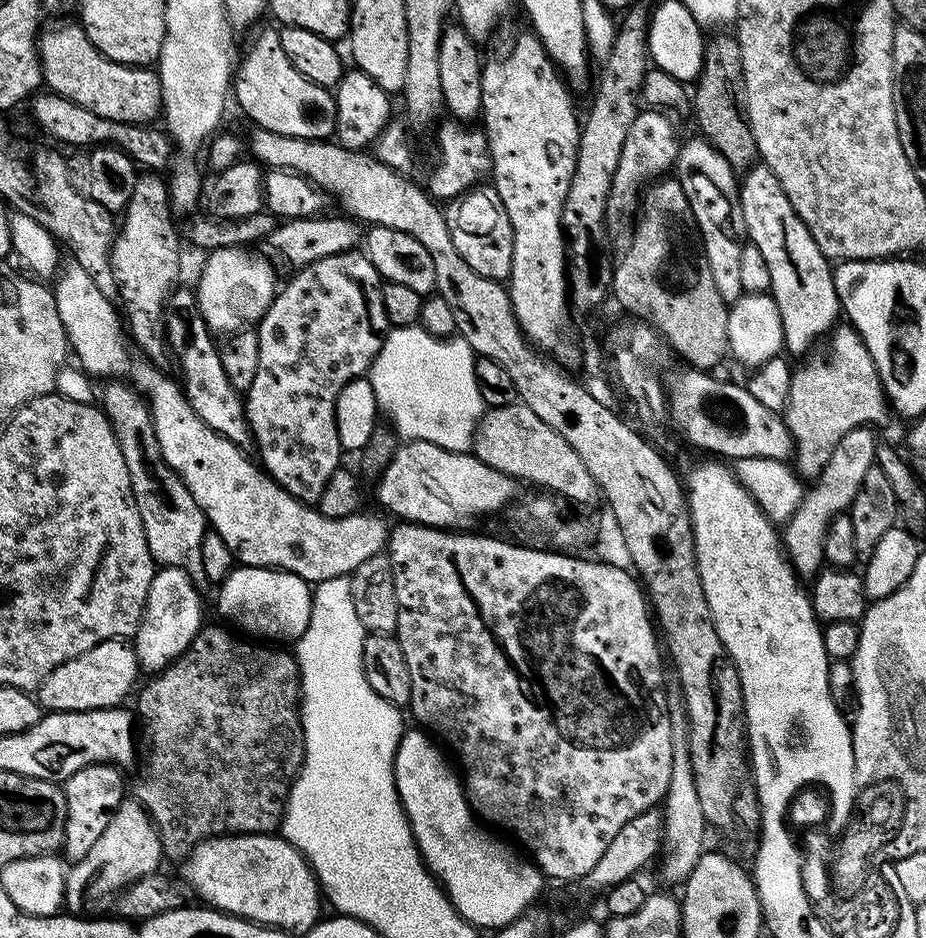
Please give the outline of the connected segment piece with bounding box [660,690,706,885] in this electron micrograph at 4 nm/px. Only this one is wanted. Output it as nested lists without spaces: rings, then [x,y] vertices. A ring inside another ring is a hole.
[[[669,691],[668,713],[674,734],[674,762],[670,764],[670,786],[662,801],[664,844],[666,856],[668,852],[668,861],[661,866],[660,876],[668,884],[679,885],[688,879],[690,870],[694,870],[698,858],[706,851],[706,845],[703,844],[706,825],[702,814],[702,802],[698,802],[698,786],[694,786],[694,766],[690,762],[688,715],[684,713],[684,700],[679,691]]]

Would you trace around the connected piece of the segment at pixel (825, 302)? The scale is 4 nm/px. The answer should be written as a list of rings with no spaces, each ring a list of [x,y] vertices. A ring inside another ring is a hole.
[[[763,162],[743,173],[738,184],[738,199],[744,215],[744,230],[747,239],[762,254],[766,267],[770,270],[770,294],[782,314],[782,330],[785,335],[784,346],[790,353],[800,352],[804,340],[808,344],[815,342],[819,336],[827,337],[837,327],[841,319],[840,299],[834,286],[833,265],[822,254],[818,242],[814,242],[812,232],[798,218],[782,182],[774,178],[772,171]],[[792,332],[804,336],[792,336]]]

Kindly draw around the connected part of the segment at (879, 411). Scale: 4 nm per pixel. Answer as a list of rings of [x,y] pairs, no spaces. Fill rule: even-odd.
[[[840,326],[831,333],[828,342],[828,356],[808,360],[793,371],[790,394],[782,413],[792,435],[794,471],[808,482],[822,474],[830,462],[830,454],[834,454],[838,442],[850,430],[876,426],[879,420],[890,416],[874,358],[870,358],[870,350],[866,350],[859,332],[851,326]]]

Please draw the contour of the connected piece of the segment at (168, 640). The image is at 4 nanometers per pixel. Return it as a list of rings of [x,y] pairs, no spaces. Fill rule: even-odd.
[[[164,566],[157,571],[134,637],[136,657],[145,673],[155,674],[173,664],[200,633],[205,623],[204,608],[200,605],[200,592],[195,587],[199,588],[182,568]]]

